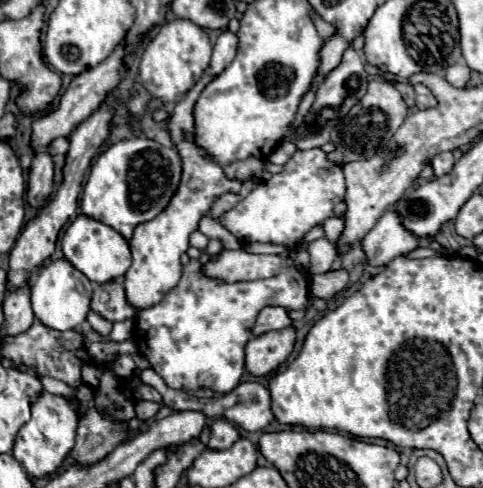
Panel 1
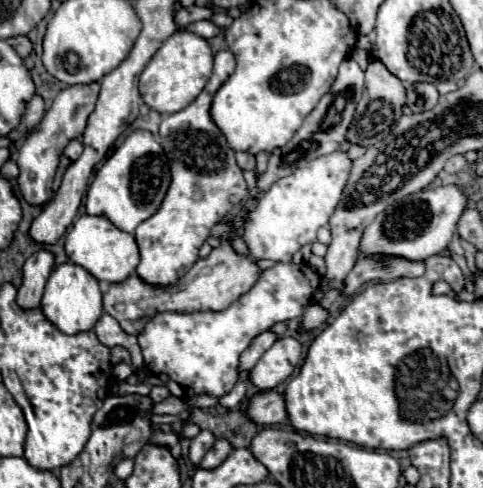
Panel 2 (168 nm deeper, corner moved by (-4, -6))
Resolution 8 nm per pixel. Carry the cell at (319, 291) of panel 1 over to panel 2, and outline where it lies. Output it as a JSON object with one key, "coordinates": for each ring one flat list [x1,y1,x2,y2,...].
{"coordinates":[[316,301,310,307,306,307,302,329,316,329,316,327,320,327,326,321,326,317,328,317,328,311]]}

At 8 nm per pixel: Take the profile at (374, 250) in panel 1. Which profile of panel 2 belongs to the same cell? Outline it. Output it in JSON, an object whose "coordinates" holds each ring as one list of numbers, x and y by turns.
{"coordinates":[[370,255,358,259,354,269,344,281,344,293,354,295,368,281,388,281,398,277,420,277,424,275,424,261,396,259,396,255]]}

